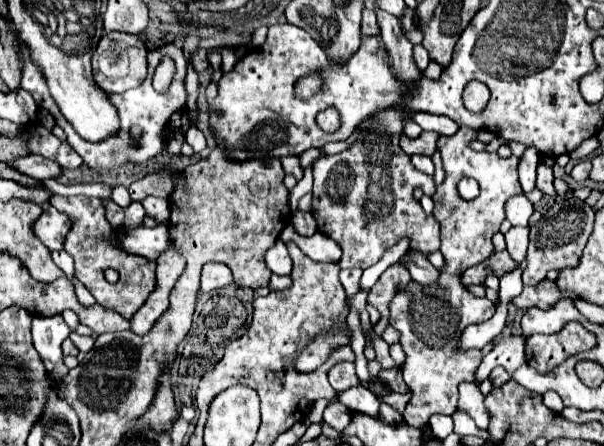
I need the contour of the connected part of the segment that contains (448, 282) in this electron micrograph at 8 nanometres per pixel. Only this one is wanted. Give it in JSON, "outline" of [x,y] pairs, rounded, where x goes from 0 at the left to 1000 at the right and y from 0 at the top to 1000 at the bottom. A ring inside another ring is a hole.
{"outline":[[[760,285],[747,307],[730,307],[724,330],[730,339],[737,406],[725,415],[717,437],[720,469],[717,487],[730,504],[730,567],[737,594],[727,608],[727,635],[714,643],[677,639],[657,652],[654,670],[644,679],[644,729],[664,747],[664,778],[671,787],[667,845],[684,890],[674,904],[667,939],[680,957],[704,957],[710,935],[720,926],[750,930],[757,922],[757,863],[763,854],[786,859],[786,832],[800,805],[793,783],[760,787],[760,756],[767,738],[780,724],[800,724],[816,711],[820,693],[810,670],[793,670],[776,657],[763,635],[770,603],[793,594],[816,572],[813,531],[826,518],[836,491],[836,451],[849,437],[866,433],[856,397],[856,352],[826,352],[823,343],[790,343],[773,321],[786,312],[786,294],[776,285]],[[763,397],[783,397],[793,406],[796,437],[783,451],[770,451],[757,433],[757,410]]]}

